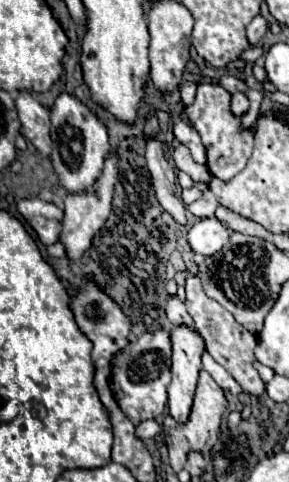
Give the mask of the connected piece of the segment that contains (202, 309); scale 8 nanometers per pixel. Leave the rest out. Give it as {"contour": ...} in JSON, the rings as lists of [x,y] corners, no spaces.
{"contour":[[[198,275],[186,277],[186,309],[196,323],[196,331],[204,337],[206,351],[214,357],[214,361],[220,363],[240,383],[240,387],[246,393],[260,399],[266,393],[266,385],[260,379],[258,369],[254,365],[256,363],[256,357],[254,357],[256,337],[248,329],[240,327],[240,323],[236,323],[236,319],[232,319],[232,315],[228,315],[228,311],[224,311],[224,307],[220,307],[220,303],[216,303],[214,299],[208,299],[208,295],[204,295]]]}

